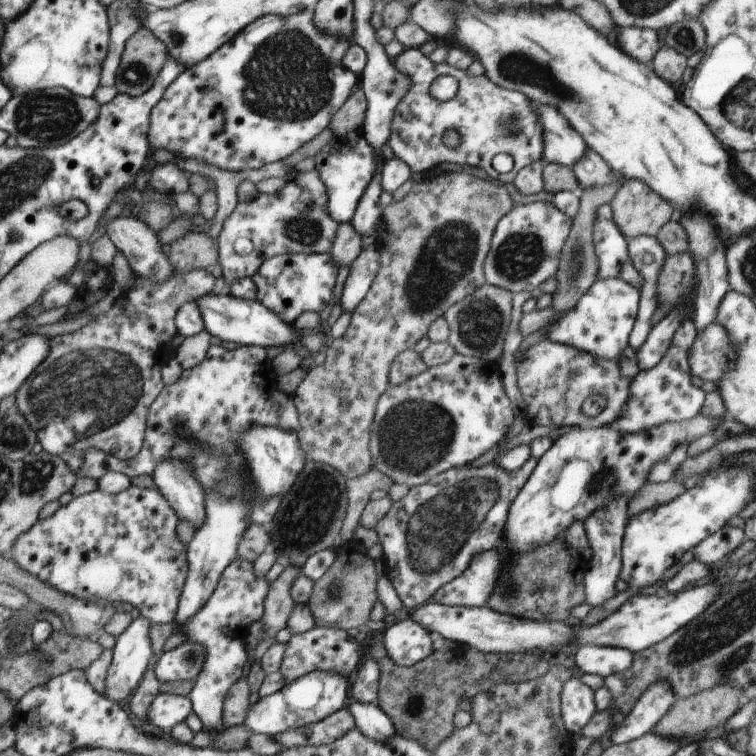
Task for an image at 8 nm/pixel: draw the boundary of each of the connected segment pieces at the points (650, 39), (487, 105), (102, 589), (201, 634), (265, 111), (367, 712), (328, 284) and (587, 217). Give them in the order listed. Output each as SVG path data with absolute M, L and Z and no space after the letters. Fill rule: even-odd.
M633 27L618 28L618 42L624 52L640 62L652 60L660 50L659 32L655 29L638 29Z
M406 49L405 52L394 60L395 66L411 79L412 87L398 104L396 114L391 125L391 134L387 143L390 145L394 155L402 160L412 173L420 174L432 170L443 162L448 164L460 164L460 166L471 166L484 170L486 174L502 184L511 183L517 175L530 164L543 160L545 148L544 128L539 122L532 102L520 92L501 88L491 82L485 75L472 77L464 71L449 66L446 62L435 64L422 54L420 49ZM440 75L451 75L458 81L458 92L452 100L440 102L430 95L432 81ZM449 129L455 129L461 135L461 144L457 148L449 148L444 145L442 136ZM498 154L507 154L514 159L514 168L508 174L499 174L492 167L491 160Z
M154 488L130 489L116 495L105 494L97 489L78 496L45 520L38 521L6 556L21 569L46 582L59 592L95 602L128 602L137 607L142 617L160 625L175 620L179 599L188 575L187 546L176 536L180 520L169 503Z
M235 559L221 575L217 588L214 590L212 597L206 602L206 605L196 614L188 623L184 625L176 624L175 632L187 632L187 640L192 643L199 643L206 648L206 661L203 670L199 673L194 687L190 692L193 711L202 721L203 729L209 728L213 732L213 740L218 734L226 728L222 726L221 717L223 716L223 705L227 698L228 692L232 686L244 674L244 666L248 662L247 656L247 632L253 624L255 618L262 619L264 613L265 599L269 592L269 584L265 578L257 578L253 574L253 564L247 561Z
M311 9L304 10L299 14L282 17L277 15L265 15L253 21L246 29L240 30L230 41L220 46L216 52L210 54L205 60L188 67L168 86L164 92L162 99L156 104L156 107L150 114L149 127L149 144L150 153L153 154L159 148L167 151L180 152L185 157L197 158L206 164L216 165L221 169L228 171L241 171L248 169L260 169L266 164L284 160L290 157L296 150L299 150L304 144L311 142L317 135L320 135L333 120L338 110L352 95L354 86L357 86L359 79L350 70L347 70L340 63L339 59L345 56L345 53L351 48L352 44L348 43L344 38L340 39L327 33L317 30L313 24L313 11Z
M353 699L345 706L353 717L355 726L373 740L384 742L396 734L391 719L374 703L362 703Z
M288 254L270 258L251 280L258 288L257 301L279 315L283 321L294 324L303 312L325 315L333 303L332 290L339 273L330 254Z
M617 174L617 180L612 185L593 187L579 191L580 209L573 219L570 235L562 248L555 278L558 281L558 289L552 295L551 308L558 314L568 313L577 306L577 301L595 284L598 273L598 260L593 244L593 223L596 212L600 206L609 204L622 186L622 176Z

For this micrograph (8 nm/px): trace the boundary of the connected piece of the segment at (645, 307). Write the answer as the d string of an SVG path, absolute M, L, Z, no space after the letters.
M640 236L627 242L630 262L641 277L640 303L636 325L629 337L629 346L636 352L648 339L652 315L659 306L657 287L662 266L668 254L656 237Z

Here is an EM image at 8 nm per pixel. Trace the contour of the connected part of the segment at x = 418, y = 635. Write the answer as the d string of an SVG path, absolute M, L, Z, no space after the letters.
M412 618L384 629L380 635L390 659L399 666L410 667L435 654L435 637Z

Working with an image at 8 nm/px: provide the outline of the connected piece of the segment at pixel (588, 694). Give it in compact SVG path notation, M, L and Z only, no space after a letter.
M571 677L561 691L561 716L572 740L582 736L582 728L595 713L595 692Z

